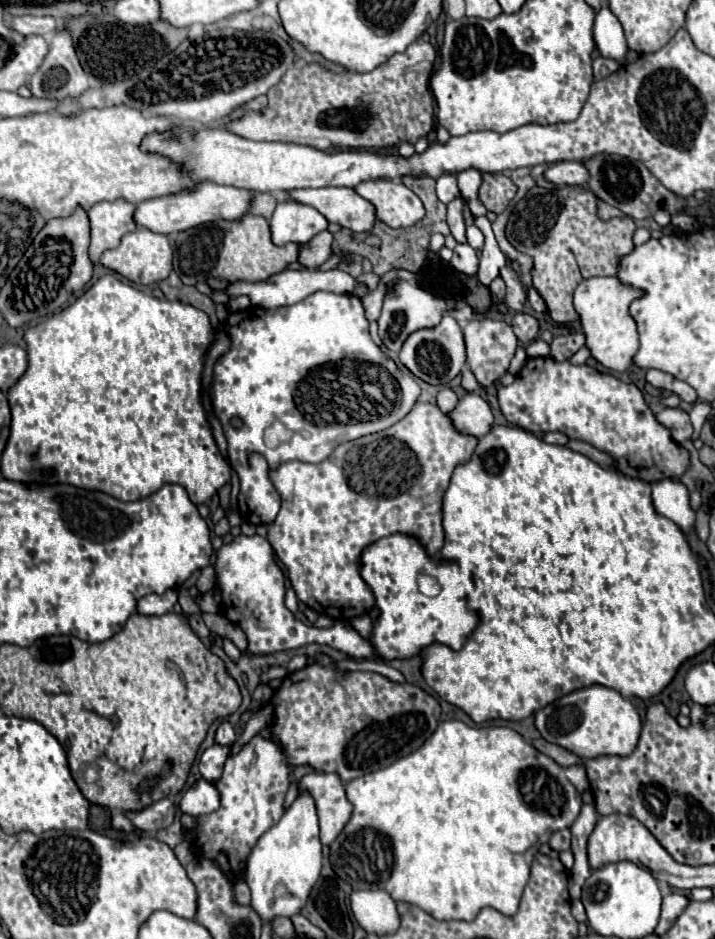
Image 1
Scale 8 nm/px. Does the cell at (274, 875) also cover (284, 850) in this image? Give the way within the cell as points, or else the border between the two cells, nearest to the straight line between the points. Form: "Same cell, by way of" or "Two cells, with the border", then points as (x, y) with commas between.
Same cell, by way of (277, 863)

